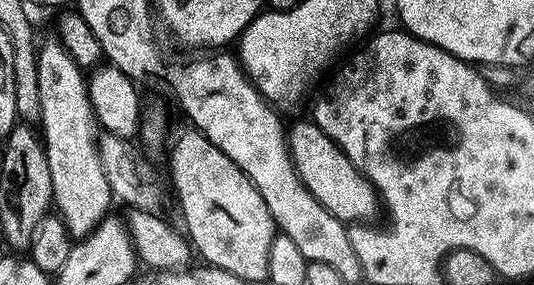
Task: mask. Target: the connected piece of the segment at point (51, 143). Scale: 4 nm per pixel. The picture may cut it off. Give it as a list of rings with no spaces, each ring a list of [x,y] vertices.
[[[63,43],[47,44],[44,48],[42,45],[38,53],[41,139],[47,150],[53,182],[53,204],[68,234],[72,238],[84,238],[105,219],[113,205],[111,183],[107,181],[103,159],[99,157],[95,111],[91,109],[84,69],[65,50]]]

